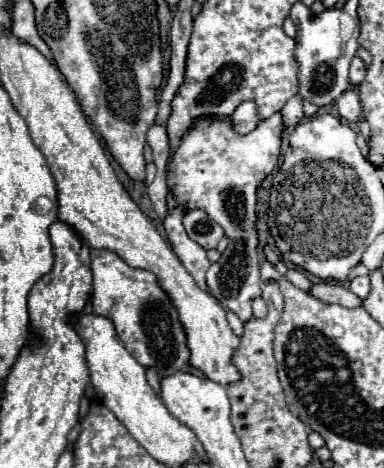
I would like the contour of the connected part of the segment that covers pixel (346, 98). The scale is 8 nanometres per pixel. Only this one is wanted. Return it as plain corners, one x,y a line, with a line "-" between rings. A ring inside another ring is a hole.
346,90
336,100
336,108
340,112
340,118
344,118
348,122
358,122
362,116
362,106
360,106
360,98
358,98
356,90

